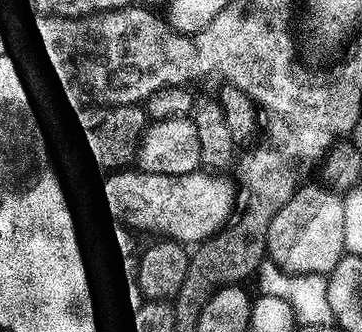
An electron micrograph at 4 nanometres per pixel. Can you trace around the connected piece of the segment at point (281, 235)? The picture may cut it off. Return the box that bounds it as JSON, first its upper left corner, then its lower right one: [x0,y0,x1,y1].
[267,185,346,276]

